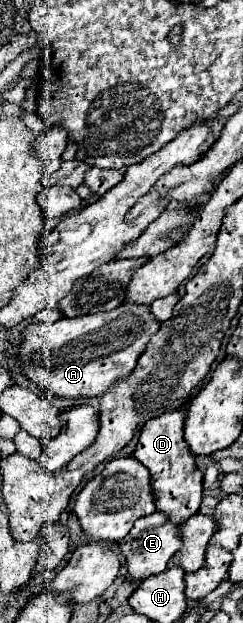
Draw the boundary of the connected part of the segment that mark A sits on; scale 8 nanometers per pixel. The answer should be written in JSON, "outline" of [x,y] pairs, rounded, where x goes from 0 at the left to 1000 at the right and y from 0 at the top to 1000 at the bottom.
{"outline":[[[498,486],[424,502],[358,502],[300,512],[259,509],[226,518],[119,518],[95,531],[78,576],[95,583],[95,599],[202,634],[416,637],[465,615],[531,605],[646,531],[654,515],[613,499],[613,490]]]}

